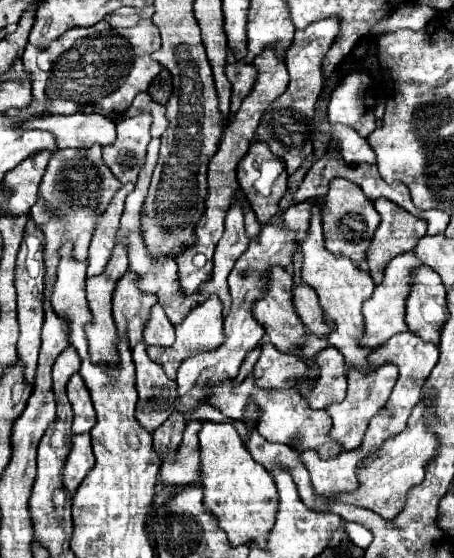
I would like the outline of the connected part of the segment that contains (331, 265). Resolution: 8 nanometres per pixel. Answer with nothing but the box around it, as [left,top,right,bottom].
[300,205,374,371]

